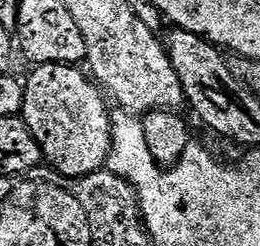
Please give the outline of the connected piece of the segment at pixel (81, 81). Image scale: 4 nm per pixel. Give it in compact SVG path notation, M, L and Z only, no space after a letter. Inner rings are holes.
M66 65L43 66L35 70L31 81L25 84L21 113L22 122L43 151L44 161L56 172L72 178L102 172L111 159L111 112L99 101L96 85L79 71L78 67ZM31 96L43 97L39 105L35 105Z

